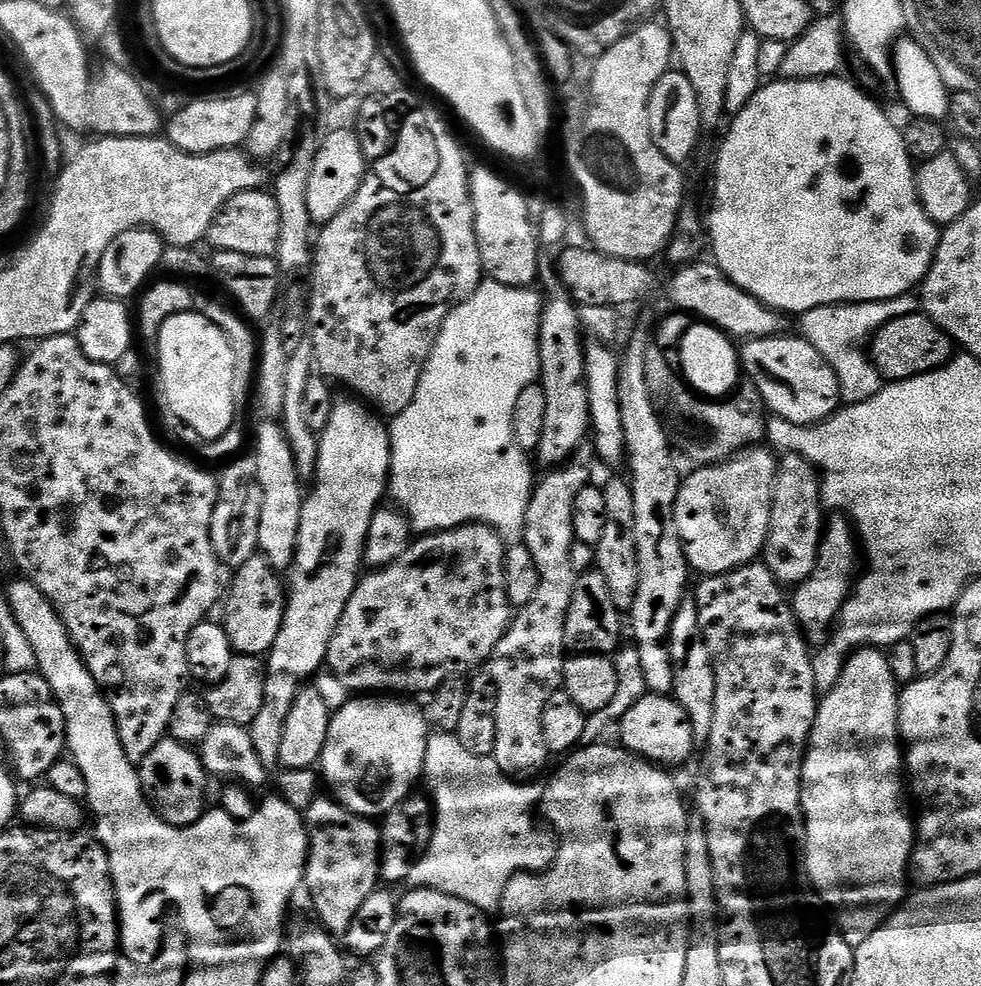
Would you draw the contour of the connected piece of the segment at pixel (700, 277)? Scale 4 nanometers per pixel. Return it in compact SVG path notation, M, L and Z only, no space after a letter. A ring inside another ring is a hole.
M693 262L675 269L676 272L668 280L668 300L672 303L673 309L691 314L697 321L711 324L719 328L721 332L737 341L757 340L758 338L770 338L781 335L785 331L785 313L777 312L768 304L763 304L758 298L750 295L746 289L738 287L732 279L714 262Z

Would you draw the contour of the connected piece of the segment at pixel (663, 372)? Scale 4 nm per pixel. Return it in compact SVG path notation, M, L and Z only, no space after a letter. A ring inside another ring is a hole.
M655 346L646 350L646 386L650 386L650 398L656 403L661 417L692 424L693 436L685 438L684 452L693 460L693 465L718 464L765 443L770 413L764 407L762 394L758 394L758 386L754 386L752 380L741 379L723 398L705 398L693 392L674 368L672 373L664 356L667 355Z

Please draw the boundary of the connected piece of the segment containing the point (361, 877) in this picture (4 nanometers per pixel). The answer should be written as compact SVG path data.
M318 798L304 813L308 827L308 864L304 867L306 892L312 895L315 919L333 937L343 937L362 902L377 891L380 878L380 829L367 816L359 816L335 798Z

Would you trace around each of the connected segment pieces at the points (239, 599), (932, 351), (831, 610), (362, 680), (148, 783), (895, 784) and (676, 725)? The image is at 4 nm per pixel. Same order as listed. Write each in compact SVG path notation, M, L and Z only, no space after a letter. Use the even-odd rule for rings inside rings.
M259 554L252 556L246 562L242 562L242 566L235 569L231 573L232 585L227 585L226 595L222 600L222 608L224 604L224 617L222 623L226 634L232 643L233 653L242 656L258 656L267 657L268 651L274 646L274 642L278 638L278 630L282 630L282 622L284 621L284 610L286 607L286 584L282 581L281 573L277 572L274 566L270 566L270 562L266 557Z
M917 310L902 318L886 322L875 332L870 341L870 364L885 377L885 381L909 380L927 372L938 370L954 355L954 341L951 336L934 323L923 311Z
M843 514L833 515L827 521L820 541L820 553L816 559L816 568L810 574L810 578L795 585L793 592L796 593L791 593L790 596L790 603L796 620L800 624L800 630L809 641L815 642L820 639L823 641L829 635L833 625L837 623L841 609L848 601L854 588L854 581L858 576L856 556L858 560L858 536L854 531L852 521Z
M463 524L460 528L447 528L444 532L421 535L419 539L408 545L406 554L402 554L398 562L385 568L369 571L357 583L354 594L350 594L346 602L346 610L342 610L342 618L334 630L334 638L330 638L326 661L327 671L334 673L338 682L342 682L342 686L346 686L352 694L408 694L404 692L431 694L445 680L463 677L465 675L463 672L475 673L479 669L476 668L479 664L487 665L491 661L492 651L498 646L498 642L502 642L509 626L512 625L514 615L504 582L505 551L506 545L503 538L488 524Z
M171 738L160 740L158 746L154 746L154 750L150 750L150 754L146 754L144 761L139 764L138 775L148 803L168 824L179 828L190 826L204 815L204 791L208 788L210 777L199 755L189 745Z
M865 646L853 652L852 655L845 660L844 669L838 678L838 682L834 686L834 690L823 693L822 699L819 701L816 709L816 721L812 727L812 737L808 740L808 753L804 756L804 769L802 770L802 782L800 783L800 797L802 798L802 810L804 811L804 861L808 864L808 876L811 878L813 886L816 887L816 891L820 893L821 900L823 900L834 913L835 919L838 921L838 927L840 931L844 933L846 942L853 946L866 942L866 938L870 938L870 934L874 934L874 930L878 930L883 926L885 920L887 920L888 917L904 903L906 899L906 891L904 892L904 887L909 887L910 884L908 864L912 860L912 847L916 844L916 826L913 817L908 817L908 808L904 805L904 792L906 796L906 776L902 769L905 767L906 760L902 755L902 741L900 739L900 693L901 689L896 683L894 674L890 670L890 662L883 651L877 650L872 646Z
M647 694L635 702L618 723L619 743L634 756L657 766L684 764L698 748L686 710L671 695Z

